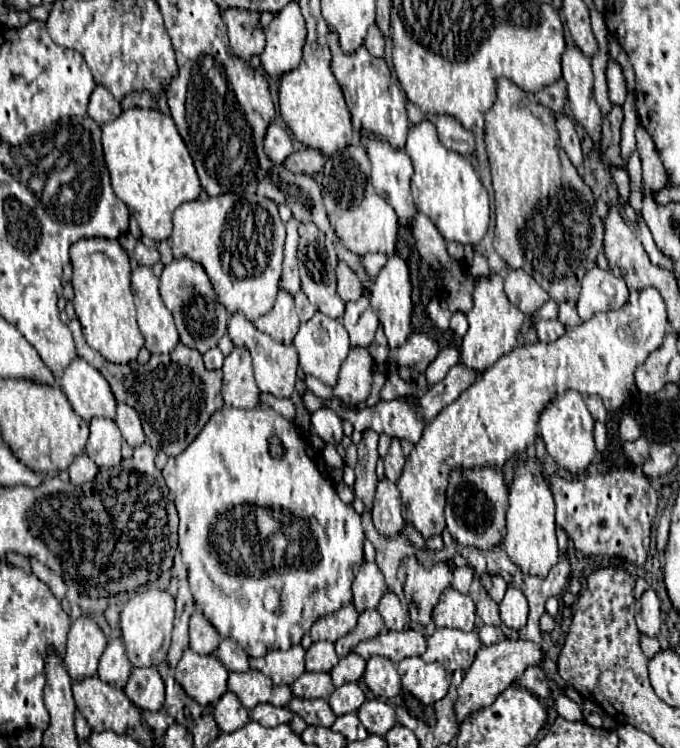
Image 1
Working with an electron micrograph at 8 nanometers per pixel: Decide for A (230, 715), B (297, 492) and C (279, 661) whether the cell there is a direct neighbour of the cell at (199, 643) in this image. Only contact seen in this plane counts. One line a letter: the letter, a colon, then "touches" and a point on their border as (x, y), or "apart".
A: apart
B: touches (210, 622)
C: apart

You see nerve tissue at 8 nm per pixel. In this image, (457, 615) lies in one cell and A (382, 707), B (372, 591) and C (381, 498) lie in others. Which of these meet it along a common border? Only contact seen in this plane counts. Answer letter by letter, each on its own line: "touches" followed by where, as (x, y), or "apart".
A: apart
B: apart
C: apart

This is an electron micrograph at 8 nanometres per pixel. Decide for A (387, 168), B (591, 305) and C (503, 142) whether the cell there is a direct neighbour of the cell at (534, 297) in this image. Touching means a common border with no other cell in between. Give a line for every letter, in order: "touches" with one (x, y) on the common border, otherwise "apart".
A: apart
B: apart
C: touches (533, 278)

